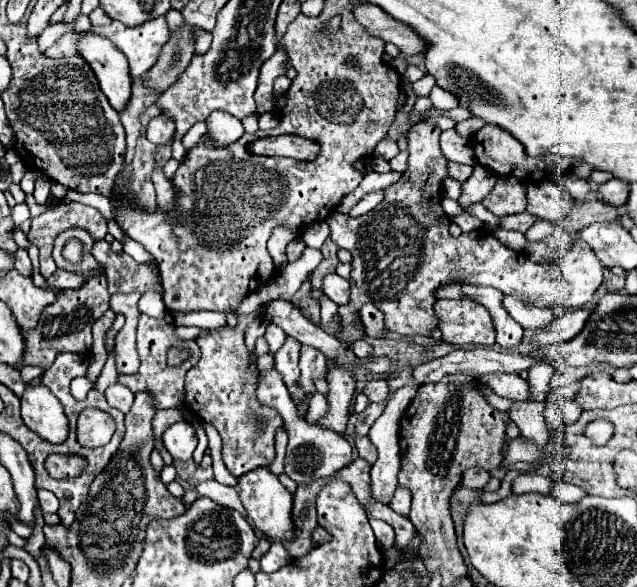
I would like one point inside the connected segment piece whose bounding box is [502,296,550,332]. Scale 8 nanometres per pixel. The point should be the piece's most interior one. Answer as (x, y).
(529, 317)

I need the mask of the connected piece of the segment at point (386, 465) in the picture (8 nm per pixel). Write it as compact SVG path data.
M408 380L402 388L398 388L392 398L386 402L386 410L384 414L372 424L370 428L370 434L368 438L372 440L372 444L378 448L378 460L376 464L372 466L372 478L370 478L370 494L376 502L382 502L382 504L388 504L392 500L392 494L394 494L394 488L398 486L398 470L400 470L400 454L398 454L398 422L402 418L402 412L406 410L406 406L412 402L416 390L420 388L420 382L414 382L414 380Z

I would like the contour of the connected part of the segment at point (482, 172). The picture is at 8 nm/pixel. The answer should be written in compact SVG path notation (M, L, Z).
M474 166L474 172L472 176L462 184L462 194L458 198L458 204L462 208L468 208L472 204L478 204L484 200L484 196L494 188L494 182L496 182L496 176L486 170L484 166Z

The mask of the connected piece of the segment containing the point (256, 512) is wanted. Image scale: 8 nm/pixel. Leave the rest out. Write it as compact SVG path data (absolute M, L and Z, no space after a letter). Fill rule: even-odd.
M256 468L250 474L244 474L238 480L238 492L240 492L240 500L246 508L246 516L254 522L254 526L268 540L290 542L296 538L294 520L292 520L292 496L268 468Z

